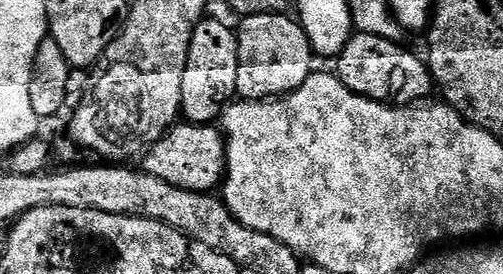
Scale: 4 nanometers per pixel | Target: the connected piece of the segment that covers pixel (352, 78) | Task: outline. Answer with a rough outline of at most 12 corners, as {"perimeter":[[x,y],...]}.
{"perimeter":[[351,35],[338,80],[369,99],[414,105],[436,84],[401,42]]}

